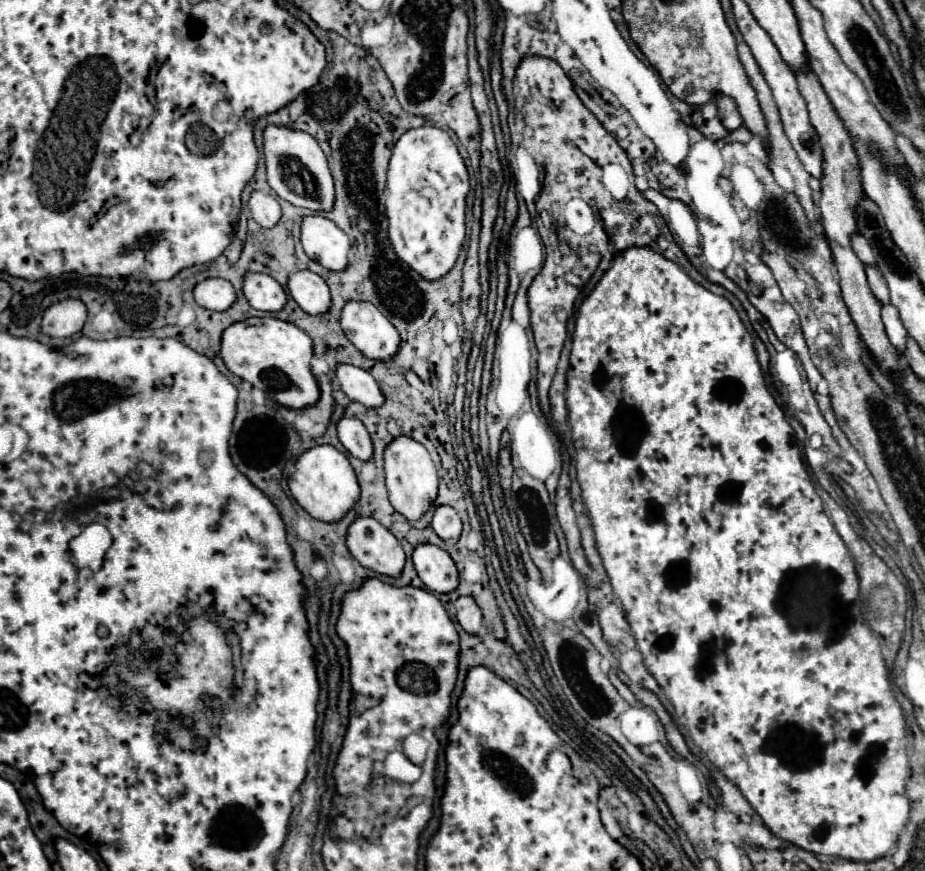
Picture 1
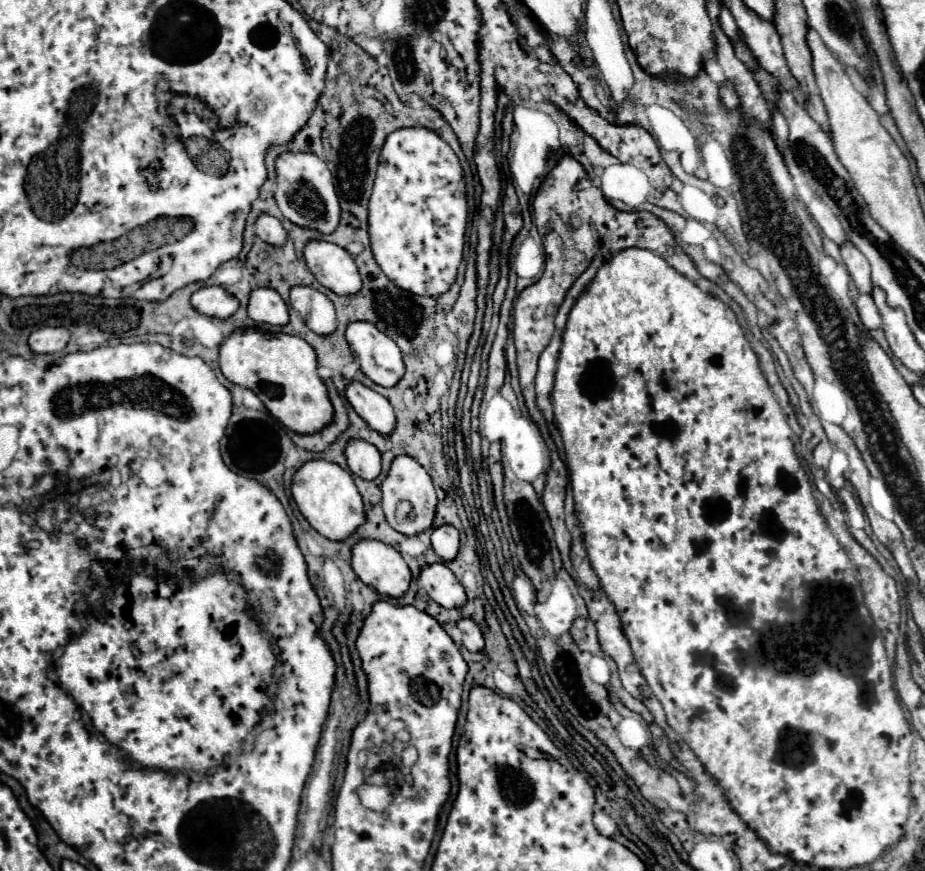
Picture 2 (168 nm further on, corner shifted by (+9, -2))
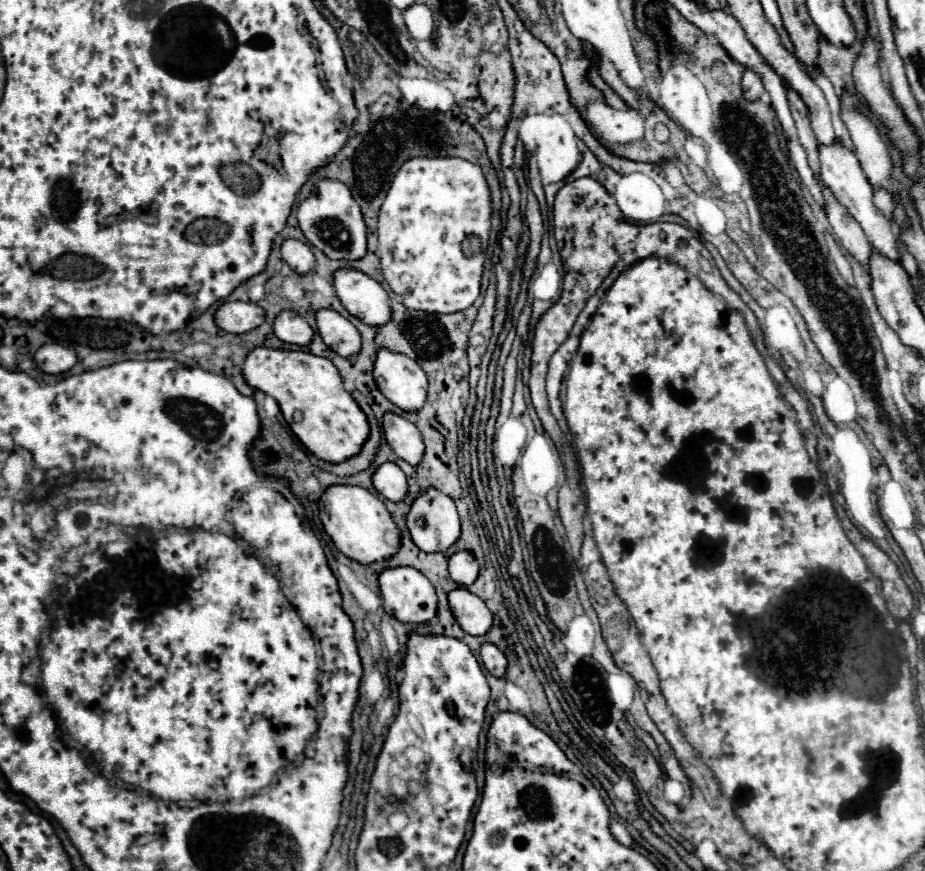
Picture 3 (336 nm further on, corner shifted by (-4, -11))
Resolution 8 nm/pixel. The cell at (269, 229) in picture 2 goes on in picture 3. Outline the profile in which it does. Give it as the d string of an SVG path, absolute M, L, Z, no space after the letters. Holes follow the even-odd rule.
M285 240L281 246L281 256L299 274L307 274L315 266L315 256L311 248L307 248L307 244L299 240Z

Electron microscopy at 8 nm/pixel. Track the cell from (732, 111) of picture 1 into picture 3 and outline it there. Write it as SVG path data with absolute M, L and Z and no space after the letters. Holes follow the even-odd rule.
M747 68L743 74L743 92L745 92L747 100L757 100L765 94L761 76L757 76L757 72L753 72L751 68Z

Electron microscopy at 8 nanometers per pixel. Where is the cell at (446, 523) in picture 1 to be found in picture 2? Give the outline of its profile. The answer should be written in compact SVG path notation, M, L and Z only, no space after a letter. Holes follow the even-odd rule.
M440 525L432 531L432 549L444 561L450 561L458 553L458 529L452 525Z

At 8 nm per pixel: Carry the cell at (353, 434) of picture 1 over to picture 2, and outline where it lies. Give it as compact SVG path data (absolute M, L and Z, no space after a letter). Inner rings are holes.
M350 439L344 449L348 467L362 479L376 479L380 473L380 451L362 439Z

